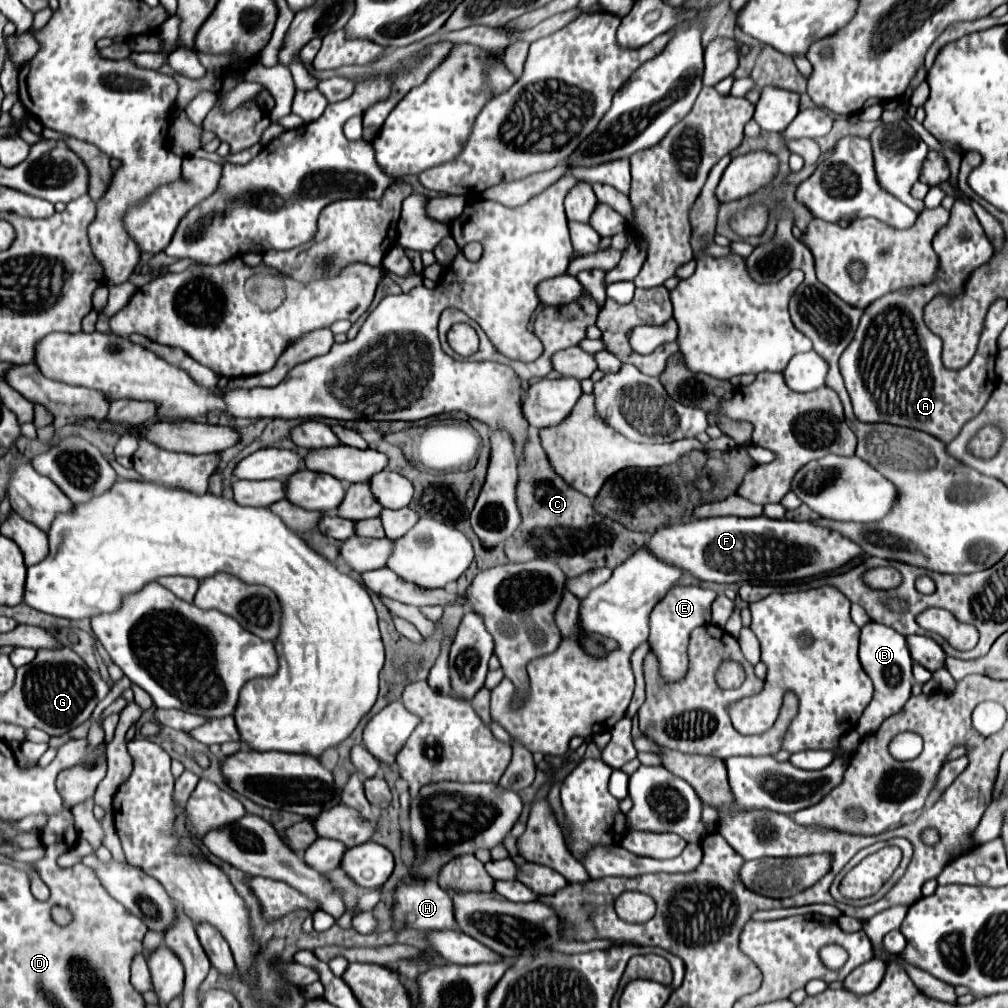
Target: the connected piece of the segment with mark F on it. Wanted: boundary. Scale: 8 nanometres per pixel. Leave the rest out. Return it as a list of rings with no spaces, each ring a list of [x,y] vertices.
[[[721,516],[675,524],[659,528],[647,546],[655,556],[683,568],[695,578],[719,584],[791,584],[817,574],[821,576],[839,570],[863,554],[859,544],[835,530],[813,522],[797,522],[787,518],[773,520],[767,516]]]

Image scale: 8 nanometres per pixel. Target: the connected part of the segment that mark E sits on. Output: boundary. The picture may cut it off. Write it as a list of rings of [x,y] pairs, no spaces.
[[[675,586],[667,596],[653,608],[649,616],[649,648],[659,660],[659,674],[665,682],[675,682],[685,676],[689,666],[687,646],[689,636],[701,624],[711,624],[711,604],[717,598],[717,592],[701,586]]]

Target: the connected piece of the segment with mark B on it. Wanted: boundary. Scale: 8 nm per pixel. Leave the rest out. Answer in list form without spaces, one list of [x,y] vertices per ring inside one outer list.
[[[867,622],[861,628],[861,646],[859,646],[859,660],[863,670],[867,672],[867,676],[871,678],[875,692],[873,692],[873,700],[869,702],[869,706],[865,708],[863,716],[859,718],[857,724],[857,732],[861,736],[869,736],[873,732],[877,732],[877,728],[893,714],[901,712],[903,704],[911,698],[911,686],[913,686],[913,674],[911,674],[911,654],[907,648],[907,640],[905,636],[901,636],[899,632],[895,632],[889,626],[877,624],[877,622]]]

